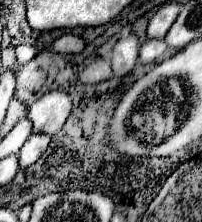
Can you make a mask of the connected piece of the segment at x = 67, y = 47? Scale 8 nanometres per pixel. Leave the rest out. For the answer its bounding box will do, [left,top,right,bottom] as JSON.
[49,35,85,55]

